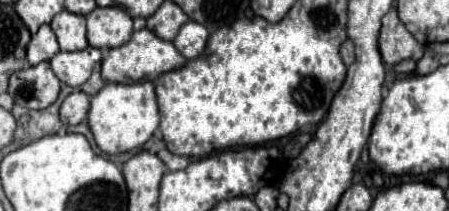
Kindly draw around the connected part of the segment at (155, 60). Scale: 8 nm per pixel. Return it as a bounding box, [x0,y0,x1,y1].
[101,29,185,83]

